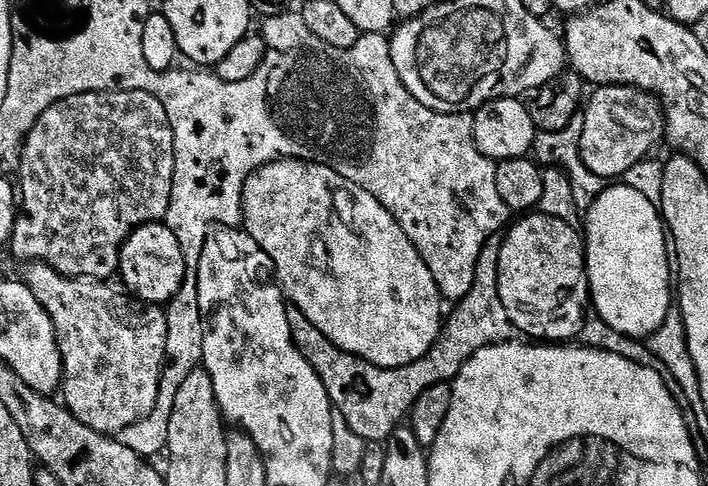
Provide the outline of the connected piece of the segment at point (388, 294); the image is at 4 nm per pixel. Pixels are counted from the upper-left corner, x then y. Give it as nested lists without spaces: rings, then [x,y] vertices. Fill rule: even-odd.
[[[275,160],[273,164],[262,166],[264,172],[258,169],[260,176],[248,184],[248,224],[263,241],[269,252],[275,253],[276,260],[284,267],[287,275],[288,290],[296,301],[296,305],[303,316],[326,337],[327,340],[337,344],[343,352],[351,356],[360,356],[369,360],[379,368],[401,368],[413,364],[423,358],[427,352],[435,347],[441,335],[436,332],[436,324],[444,327],[446,321],[446,306],[436,304],[436,284],[432,284],[432,276],[428,276],[428,268],[420,264],[420,256],[412,252],[412,244],[400,236],[400,228],[392,228],[392,220],[384,216],[384,208],[372,200],[372,196],[364,196],[364,191],[354,183],[348,182],[340,172],[335,172],[326,164],[315,164],[312,160]]]

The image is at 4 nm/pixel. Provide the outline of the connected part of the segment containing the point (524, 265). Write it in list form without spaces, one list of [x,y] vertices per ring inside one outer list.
[[[540,211],[525,215],[518,223],[515,221],[509,227],[511,230],[503,244],[500,244],[504,266],[512,266],[512,280],[504,280],[500,284],[505,304],[492,309],[492,340],[488,340],[490,345],[514,342],[526,337],[546,342],[572,342],[583,332],[588,312],[590,316],[592,299],[585,239],[562,217],[554,214],[549,216]]]

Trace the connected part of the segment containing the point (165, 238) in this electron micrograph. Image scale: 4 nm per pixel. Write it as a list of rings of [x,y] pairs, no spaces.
[[[153,222],[143,224],[124,243],[120,251],[118,276],[124,279],[123,287],[135,299],[145,304],[164,306],[181,295],[184,279],[190,276],[190,263],[184,256],[182,242],[175,236],[174,230],[164,222]]]

